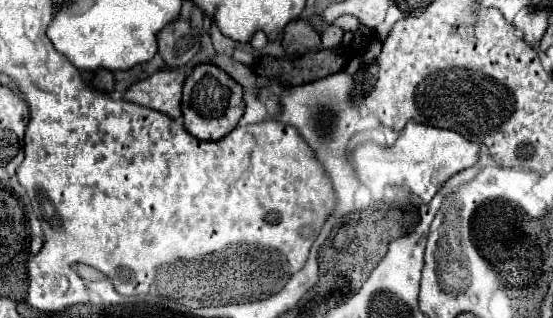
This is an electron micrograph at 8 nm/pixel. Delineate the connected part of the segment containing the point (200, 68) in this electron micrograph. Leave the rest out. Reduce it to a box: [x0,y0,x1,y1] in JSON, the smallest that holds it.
[181,63,245,141]

